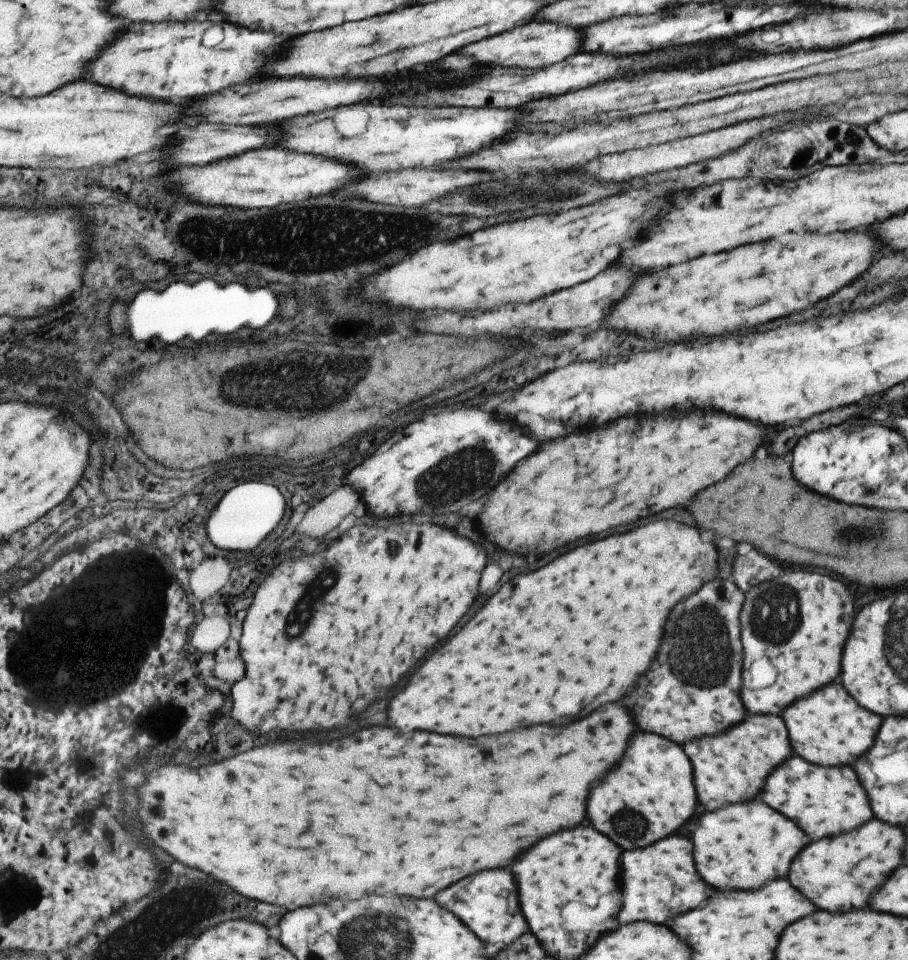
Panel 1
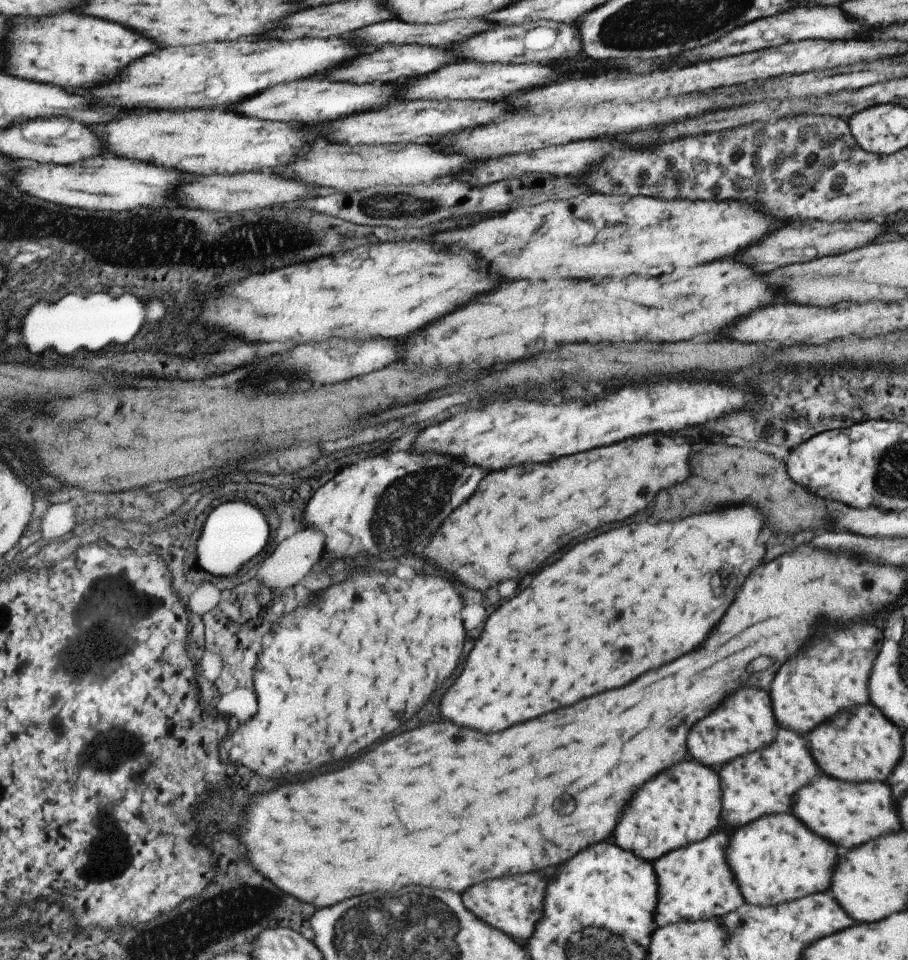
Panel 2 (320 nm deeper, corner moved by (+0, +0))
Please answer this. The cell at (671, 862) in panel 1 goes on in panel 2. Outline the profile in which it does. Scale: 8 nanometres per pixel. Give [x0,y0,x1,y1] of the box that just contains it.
[651,832,744,927]

